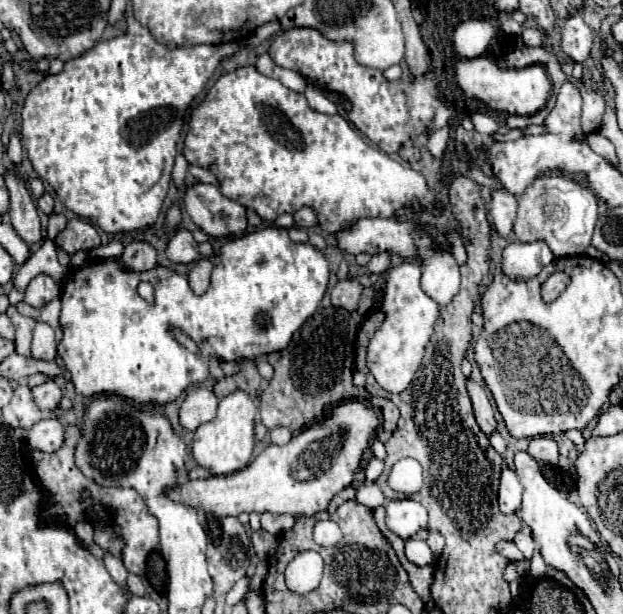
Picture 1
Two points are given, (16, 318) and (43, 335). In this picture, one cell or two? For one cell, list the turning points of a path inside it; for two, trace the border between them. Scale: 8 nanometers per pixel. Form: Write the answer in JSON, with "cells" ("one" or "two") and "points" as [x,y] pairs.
{"cells":"two","points":[[32,356],[32,336],[36,324],[38,322]]}

